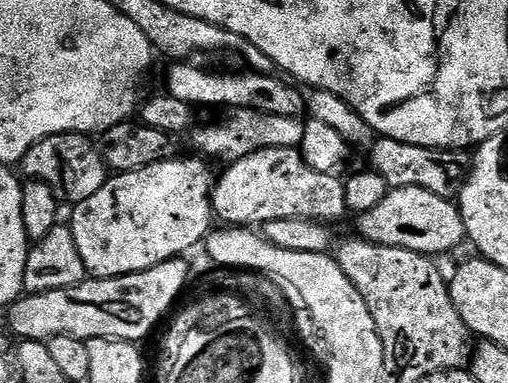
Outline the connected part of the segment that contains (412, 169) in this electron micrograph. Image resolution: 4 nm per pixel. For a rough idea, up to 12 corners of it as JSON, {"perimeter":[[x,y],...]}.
{"perimeter":[[381,138],[372,171],[390,189],[423,187],[450,201],[474,153]]}

